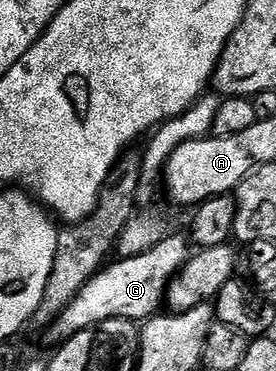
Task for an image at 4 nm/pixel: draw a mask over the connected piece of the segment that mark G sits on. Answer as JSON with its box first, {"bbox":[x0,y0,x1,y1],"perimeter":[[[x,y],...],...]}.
{"bbox":[48,234,192,345],"perimeter":[[[167,234],[155,247],[140,253],[136,257],[118,259],[102,268],[84,289],[60,313],[60,317],[51,325],[48,338],[54,345],[61,345],[76,333],[80,333],[89,327],[95,327],[100,321],[109,319],[133,319],[135,321],[146,321],[159,314],[164,303],[166,288],[170,280],[177,275],[178,270],[186,264],[186,260],[192,254],[191,244],[187,236]]]}

